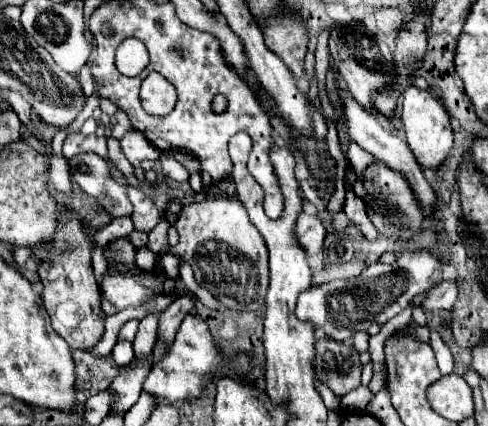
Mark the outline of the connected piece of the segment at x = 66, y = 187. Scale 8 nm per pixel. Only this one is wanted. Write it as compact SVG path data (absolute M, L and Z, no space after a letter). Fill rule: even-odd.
M51 149L45 151L45 155L49 157L49 175L51 175L51 185L59 191L69 195L71 193L71 181L69 181L69 165L67 159L61 155L55 155Z

